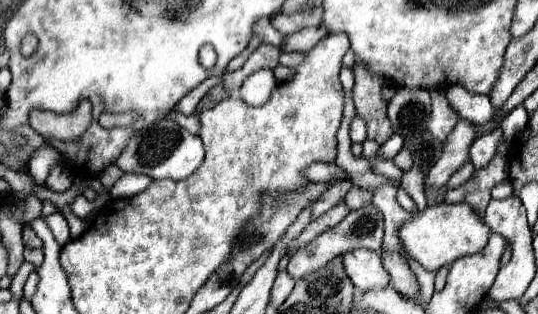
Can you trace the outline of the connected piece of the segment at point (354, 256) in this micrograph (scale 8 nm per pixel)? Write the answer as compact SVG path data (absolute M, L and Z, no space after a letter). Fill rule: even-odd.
M355 249L341 255L343 267L347 271L347 277L351 283L361 289L379 289L389 285L389 275L381 265L381 255L377 251L367 249Z

